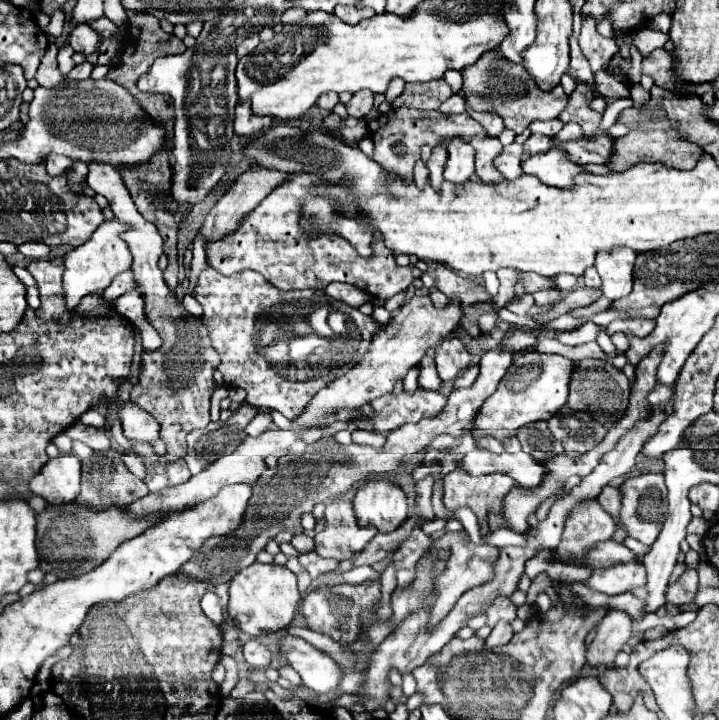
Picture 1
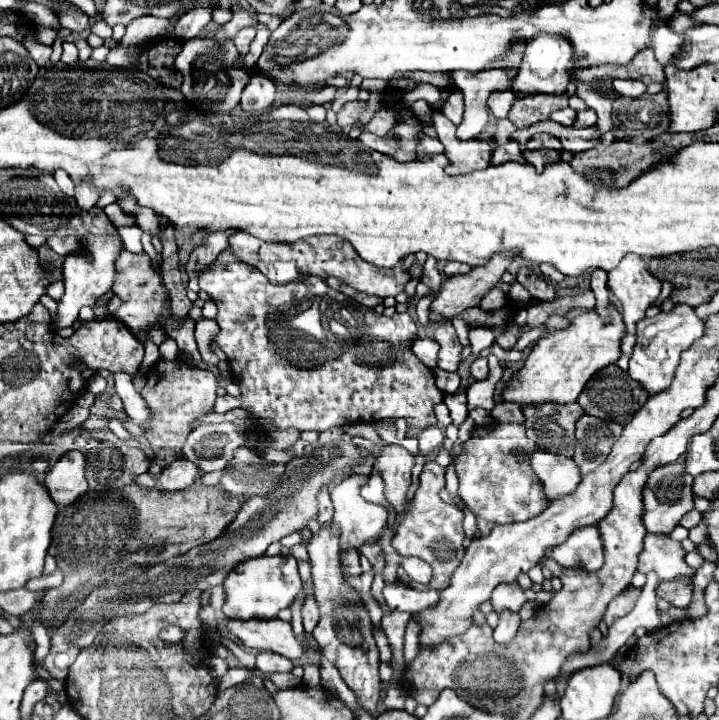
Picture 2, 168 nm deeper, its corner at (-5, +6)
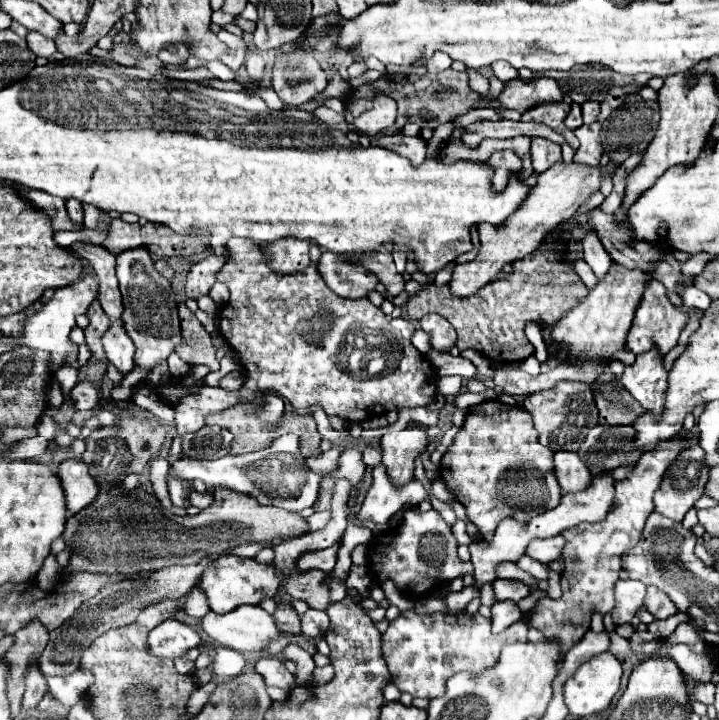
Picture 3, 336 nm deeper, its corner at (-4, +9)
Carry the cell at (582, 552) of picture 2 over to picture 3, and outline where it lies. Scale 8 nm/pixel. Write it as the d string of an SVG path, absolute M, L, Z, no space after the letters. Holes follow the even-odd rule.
M558 534L552 538L544 538L544 540L532 540L526 548L526 556L542 562L542 564L550 564L556 558L560 558L562 548L564 548L566 540Z

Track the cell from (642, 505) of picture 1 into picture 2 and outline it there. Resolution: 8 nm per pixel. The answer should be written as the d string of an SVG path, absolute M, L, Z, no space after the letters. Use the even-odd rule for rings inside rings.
M675 461L663 467L657 467L645 487L643 487L643 525L647 533L661 533L667 535L673 531L673 527L679 523L679 519L693 509L693 493L691 493L691 475L683 475L683 461Z

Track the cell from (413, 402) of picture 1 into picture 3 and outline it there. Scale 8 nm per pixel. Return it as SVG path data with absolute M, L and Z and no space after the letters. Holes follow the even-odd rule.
M242 238L230 240L230 252L232 252L232 260L226 262L224 268L216 276L230 290L230 300L220 310L220 334L234 350L236 362L248 374L248 380L236 392L228 392L220 387L213 388L205 385L198 394L184 396L182 400L178 400L178 404L174 406L174 420L176 420L178 434L198 432L202 428L202 418L206 418L210 412L222 412L238 402L252 400L258 392L260 394L274 392L274 394L282 396L302 416L308 416L306 408L316 404L316 406L322 406L328 416L340 416L346 422L360 422L363 421L360 420L360 417L368 419L372 416L380 416L388 410L426 406L434 398L438 376L436 376L434 368L430 366L430 362L418 350L412 350L412 366L398 366L394 370L394 374L384 376L384 378L376 378L376 380L356 380L338 368L338 356L342 352L340 348L344 346L344 338L340 340L338 332L346 334L346 322L350 322L350 306L362 306L360 298L350 300L350 298L336 296L326 286L326 282L316 272L314 266L310 266L302 272L296 272L296 274L284 274L284 276L276 274L274 270L268 268L266 254L252 240L242 240ZM314 334L320 334L320 346L316 346L312 342Z

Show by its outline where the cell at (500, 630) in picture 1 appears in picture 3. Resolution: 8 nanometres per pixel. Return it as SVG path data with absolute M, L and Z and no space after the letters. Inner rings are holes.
M496 602L492 606L492 632L498 634L502 630L506 630L510 624L518 622L522 618L520 608L514 602Z

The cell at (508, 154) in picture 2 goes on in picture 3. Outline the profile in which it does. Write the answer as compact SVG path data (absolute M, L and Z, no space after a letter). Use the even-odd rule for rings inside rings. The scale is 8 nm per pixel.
M502 150L502 152L494 152L488 160L488 166L494 168L494 176L492 176L492 186L494 192L502 192L508 186L510 176L518 174L522 168L520 158L510 152L510 150Z

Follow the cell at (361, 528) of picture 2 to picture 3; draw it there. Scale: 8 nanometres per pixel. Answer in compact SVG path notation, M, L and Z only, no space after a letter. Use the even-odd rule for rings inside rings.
M384 464L376 466L374 468L374 484L370 488L370 492L366 494L366 500L362 502L360 510L358 510L358 516L350 522L356 522L356 520L372 520L374 524L388 524L388 520L398 512L402 510L404 506L412 504L412 506L420 506L424 500L430 500L430 494L426 492L426 488L422 486L422 482L418 480L410 480L408 484L404 486L394 486L390 480L388 480L388 474L386 474L386 468Z

